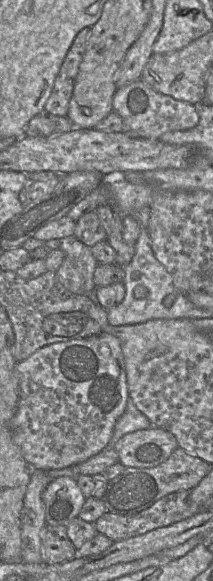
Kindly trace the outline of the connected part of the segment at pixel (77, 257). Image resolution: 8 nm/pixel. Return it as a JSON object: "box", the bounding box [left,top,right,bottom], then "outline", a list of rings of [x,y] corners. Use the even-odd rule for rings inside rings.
{"box":[44,237,99,296],"outline":[[[65,237],[44,242],[48,250],[59,249],[64,253],[64,260],[57,270],[59,282],[71,293],[92,296],[96,289],[94,271],[99,264],[91,252],[91,247],[86,246],[75,237]]]}

